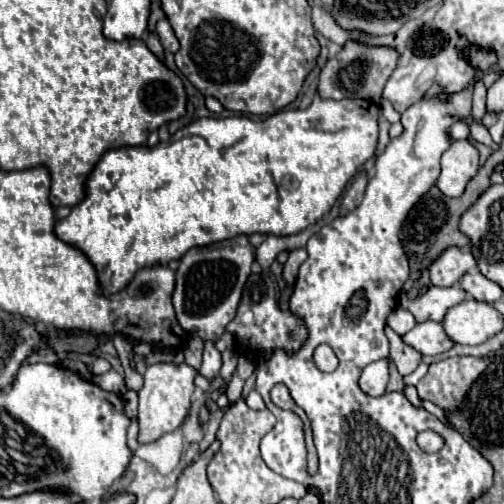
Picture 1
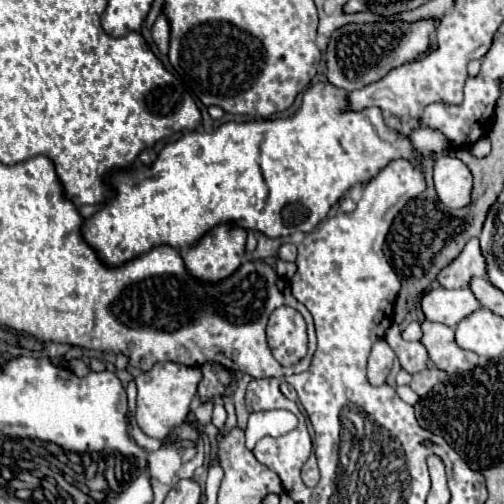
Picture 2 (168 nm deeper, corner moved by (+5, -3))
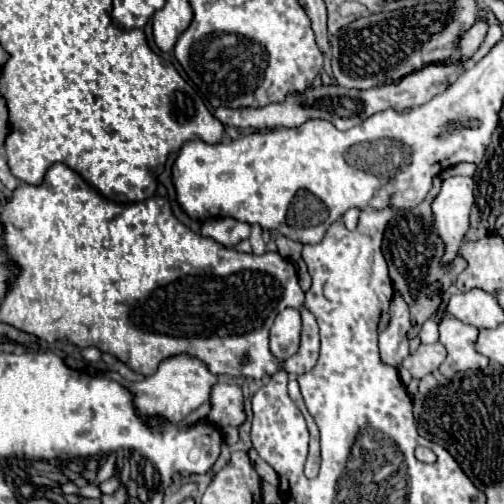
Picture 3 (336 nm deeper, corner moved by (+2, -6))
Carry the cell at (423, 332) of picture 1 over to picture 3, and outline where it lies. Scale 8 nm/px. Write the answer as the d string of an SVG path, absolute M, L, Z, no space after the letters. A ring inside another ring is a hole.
M444 316L438 324L438 330L440 330L440 344L448 352L446 360L440 364L440 372L444 376L452 376L462 370L488 368L488 358L474 350L478 328L462 324L452 316Z

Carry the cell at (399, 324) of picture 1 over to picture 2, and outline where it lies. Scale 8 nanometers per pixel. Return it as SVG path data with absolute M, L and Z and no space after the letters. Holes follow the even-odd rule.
M411 321L411 323L407 325L407 329L403 331L401 337L403 337L405 341L419 341L421 335L423 335L423 333L421 333L421 323L419 323L419 321Z

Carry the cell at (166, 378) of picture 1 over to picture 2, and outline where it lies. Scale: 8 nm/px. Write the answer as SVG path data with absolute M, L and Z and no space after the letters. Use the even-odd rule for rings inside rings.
M155 363L153 369L141 373L135 377L137 385L137 423L149 437L165 437L173 427L179 427L185 423L189 415L189 403L197 395L197 385L203 379L203 373L199 367L187 367L179 363Z

